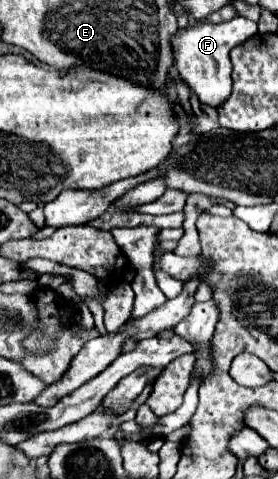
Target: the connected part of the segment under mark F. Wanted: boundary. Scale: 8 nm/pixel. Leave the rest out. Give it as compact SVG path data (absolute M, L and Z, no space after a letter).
M236 16L230 22L222 22L222 24L212 24L210 20L196 20L194 24L178 30L170 38L174 66L178 68L182 80L196 92L202 104L220 106L226 100L226 96L232 90L232 78L230 78L232 64L228 54L236 44L242 44L256 32L258 32L256 22L244 16Z

